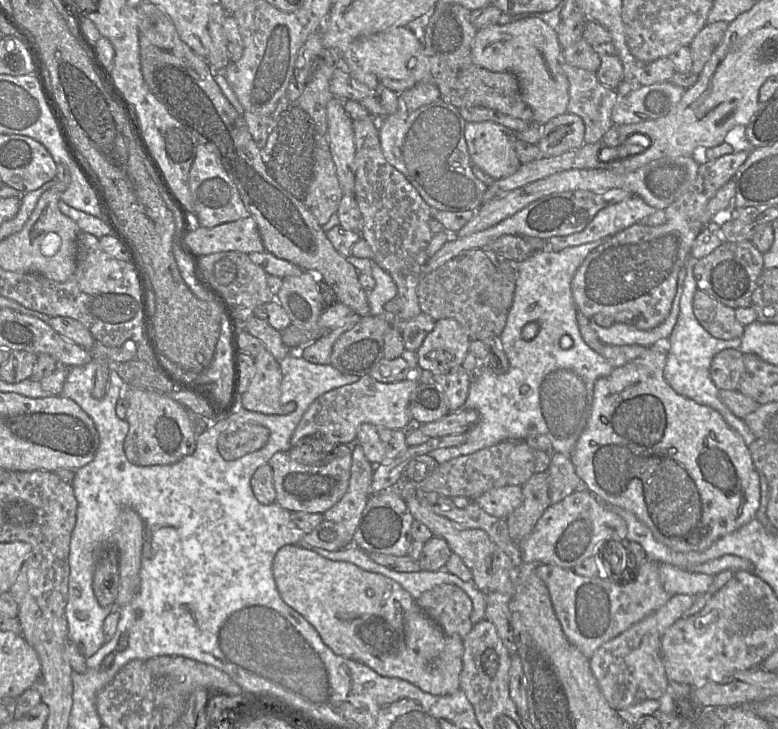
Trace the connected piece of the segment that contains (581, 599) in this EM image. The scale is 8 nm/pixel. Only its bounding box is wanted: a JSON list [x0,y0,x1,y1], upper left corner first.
[536,559,670,660]

